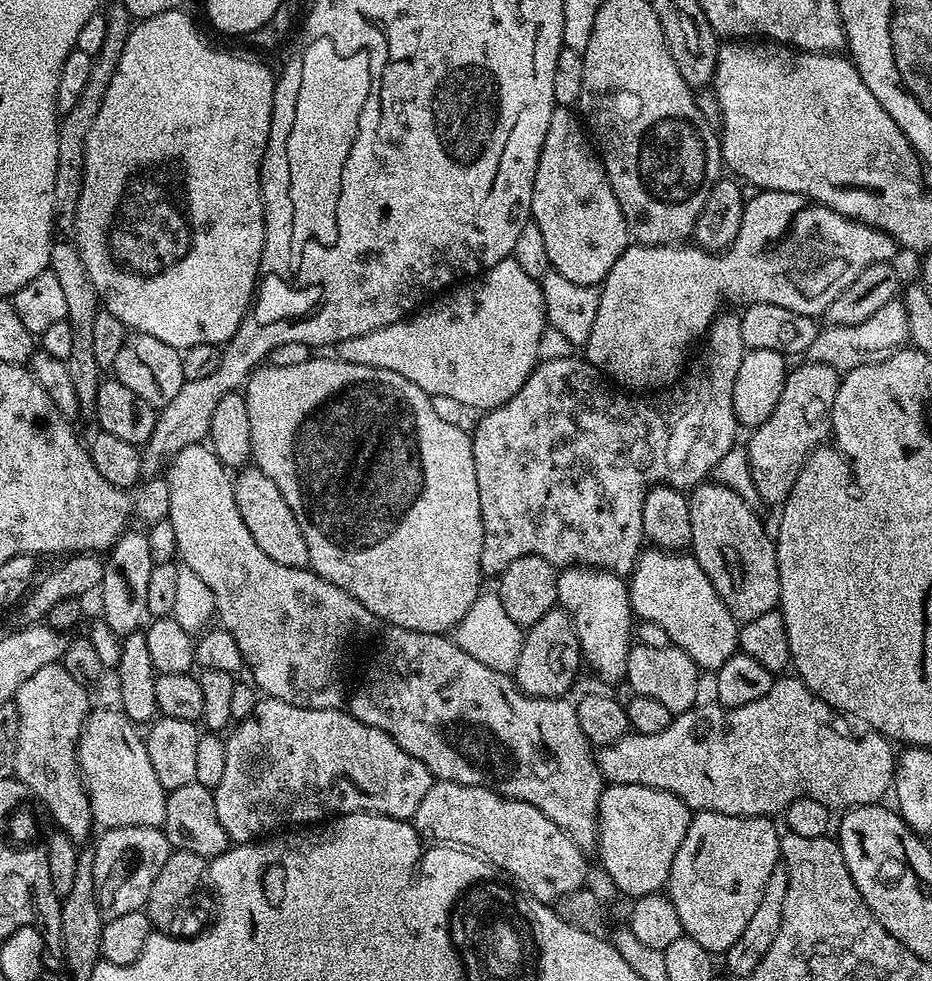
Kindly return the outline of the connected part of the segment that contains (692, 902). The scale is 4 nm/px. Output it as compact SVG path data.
M696 812L686 830L686 838L682 838L682 846L678 846L678 854L674 854L666 895L674 902L674 910L678 910L684 935L694 938L698 946L710 953L727 953L728 948L738 942L742 930L746 930L746 922L750 922L754 910L758 910L758 902L762 902L762 890L766 890L766 881L774 874L774 866L781 863L781 833L776 832L772 824L775 823L766 816Z

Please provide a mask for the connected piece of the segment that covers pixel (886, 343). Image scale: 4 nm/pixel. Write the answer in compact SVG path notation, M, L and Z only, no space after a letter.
M897 298L886 302L882 310L870 314L866 322L858 322L854 326L834 324L821 327L814 342L810 342L806 356L811 363L825 364L845 373L858 366L882 362L885 356L905 347L907 340L908 312L904 308L903 299Z

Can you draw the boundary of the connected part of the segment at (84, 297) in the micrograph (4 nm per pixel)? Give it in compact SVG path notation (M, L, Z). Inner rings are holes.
M53 243L48 266L52 273L58 277L58 283L61 284L66 297L67 320L70 322L71 336L74 341L68 359L70 379L72 379L74 390L78 394L81 413L91 413L96 406L98 386L102 379L102 370L94 358L94 318L102 310L100 295L94 290L94 282L90 282L90 274L86 274L86 266L82 262L75 243Z

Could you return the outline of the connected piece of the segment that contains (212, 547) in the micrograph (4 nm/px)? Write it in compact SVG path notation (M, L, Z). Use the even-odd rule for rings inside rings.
M199 443L178 450L178 454L174 454L167 461L166 479L168 481L168 493L170 494L170 506L168 507L166 519L174 526L174 535L177 538L176 550L179 559L182 561L183 567L194 570L194 574L198 574L198 578L202 578L202 582L206 582L206 586L210 586L210 590L214 590L216 616L222 627L230 634L234 634L234 642L238 642L238 650L242 650L242 658L247 671L252 671L251 683L265 697L281 700L299 708L340 708L346 700L344 676L340 673L340 663L344 660L344 651L347 650L348 643L355 636L364 636L372 627L377 627L376 617L372 615L370 610L366 610L366 606L362 606L362 602L358 602L358 598L346 594L346 590L334 586L334 582L326 582L308 568L287 568L282 566L278 562L274 562L274 558L270 558L263 552L262 546L258 546L258 542L254 542L254 534L250 534L250 530L246 530L246 522L242 522L242 514L238 514L238 506L234 498L236 485L233 473L225 468L219 458L212 453L211 447Z

